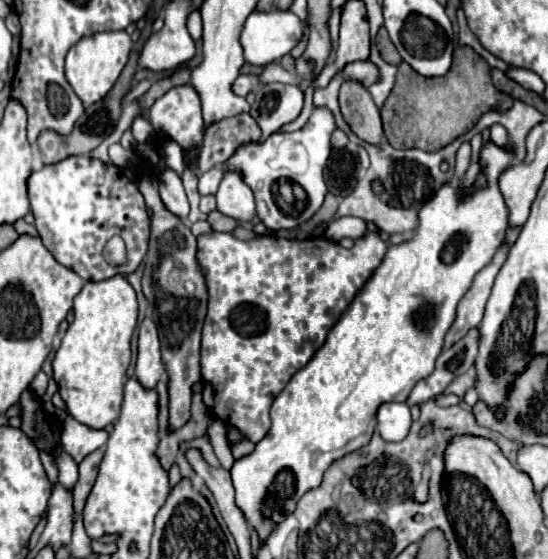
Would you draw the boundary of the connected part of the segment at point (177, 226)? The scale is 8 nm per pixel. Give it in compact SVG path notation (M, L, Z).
M139 178L139 190L145 198L145 204L149 210L153 210L151 216L151 240L149 240L149 252L145 256L145 272L143 272L143 294L153 308L153 320L159 328L159 338L161 338L161 354L167 366L167 376L171 382L169 390L169 422L173 430L179 430L191 420L191 394L193 394L193 384L201 382L201 364L199 364L199 348L201 348L201 328L207 316L207 302L209 302L209 290L207 290L207 280L205 272L199 266L197 260L197 236L193 236L189 224L185 224L179 216L171 214L161 196L159 196L159 180L157 178Z

